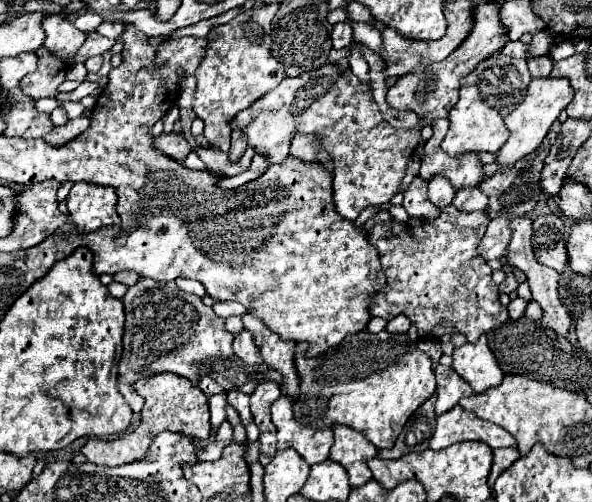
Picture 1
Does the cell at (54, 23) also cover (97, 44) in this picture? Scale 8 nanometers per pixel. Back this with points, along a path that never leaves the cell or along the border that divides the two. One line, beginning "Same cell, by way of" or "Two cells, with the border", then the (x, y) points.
Two cells, with the border (76, 62), (76, 51), (79, 51), (79, 48), (82, 46), (82, 43), (87, 39), (87, 34)

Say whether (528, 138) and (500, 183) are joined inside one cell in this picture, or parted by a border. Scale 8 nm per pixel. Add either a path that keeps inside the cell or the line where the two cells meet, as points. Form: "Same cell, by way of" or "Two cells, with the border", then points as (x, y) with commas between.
Two cells, with the border (499, 169), (506, 171), (514, 169), (518, 161), (522, 161), (529, 154), (535, 153), (535, 150), (542, 146), (543, 140), (547, 137), (553, 125)

